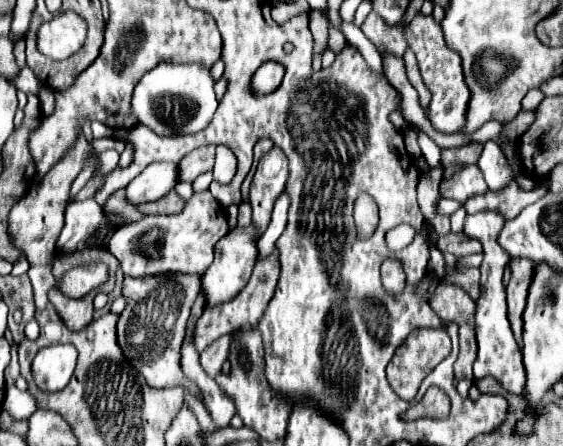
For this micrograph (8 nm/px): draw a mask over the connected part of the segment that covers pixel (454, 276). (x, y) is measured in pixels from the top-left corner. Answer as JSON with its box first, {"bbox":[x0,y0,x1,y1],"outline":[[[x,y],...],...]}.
{"bbox":[445,269,479,299],"outline":[[[447,269],[447,277],[445,277],[449,283],[457,283],[461,285],[469,295],[471,299],[479,299],[479,269],[473,269],[473,271],[465,271],[465,273],[455,273],[451,269]]]}

